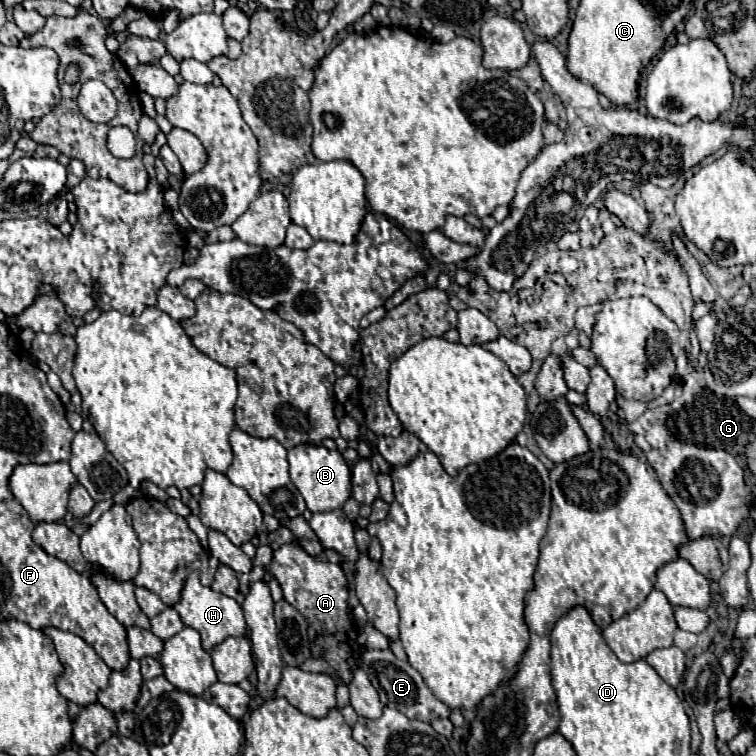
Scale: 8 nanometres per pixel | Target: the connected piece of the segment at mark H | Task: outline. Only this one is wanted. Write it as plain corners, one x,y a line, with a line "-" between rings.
198,572
190,574
190,578
186,580
186,586
182,590
182,600
174,608
178,610
178,614
180,614
180,618
186,626
200,632
202,648
206,652
210,652
214,646
222,644
230,636
246,636
246,632
248,632
240,604
234,598
228,598
224,594
214,592
208,586
202,586
200,578
198,578

